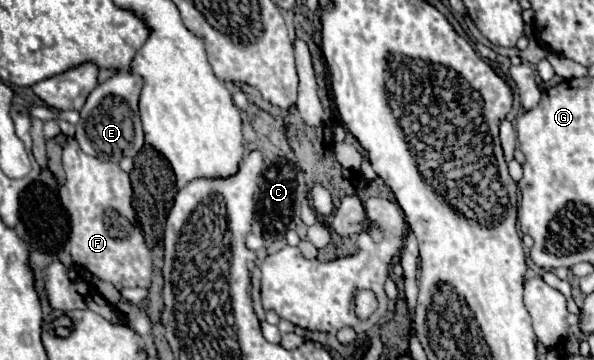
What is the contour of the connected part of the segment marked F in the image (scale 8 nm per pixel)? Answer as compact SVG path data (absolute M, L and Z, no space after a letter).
M66 138L62 166L66 172L66 184L60 188L60 200L70 214L72 230L68 244L72 260L86 266L100 280L114 284L118 290L136 286L148 288L152 276L152 258L134 218L128 174L118 164L102 162L80 152L76 138Z

